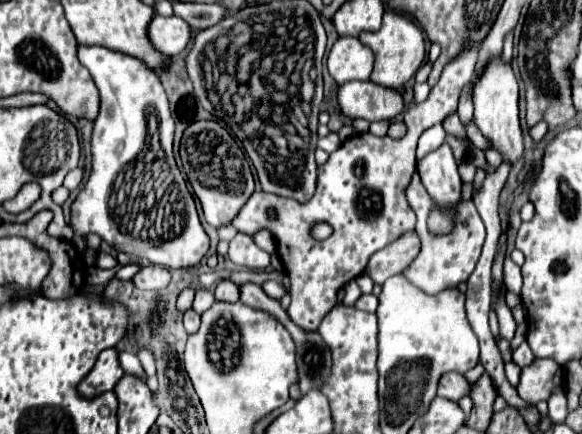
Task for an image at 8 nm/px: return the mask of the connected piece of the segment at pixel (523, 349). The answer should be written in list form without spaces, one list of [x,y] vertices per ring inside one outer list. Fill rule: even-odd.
[[[523,342],[515,352],[513,352],[513,362],[519,366],[519,368],[525,368],[533,362],[533,352],[529,348],[527,342]]]

